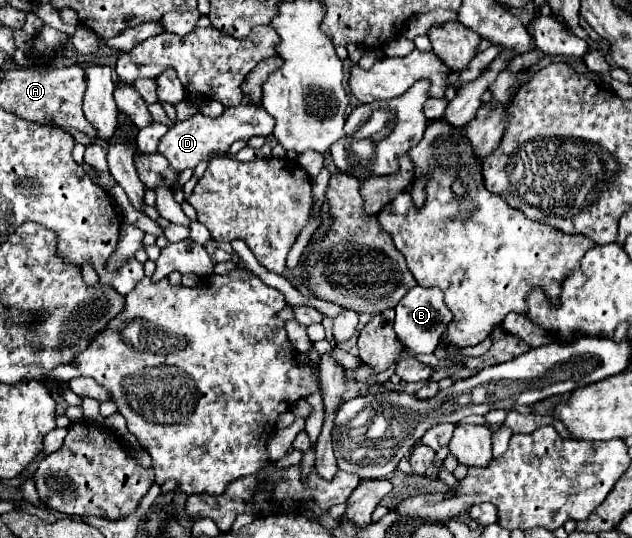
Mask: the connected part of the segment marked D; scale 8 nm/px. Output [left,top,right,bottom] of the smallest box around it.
[159,106,275,172]

